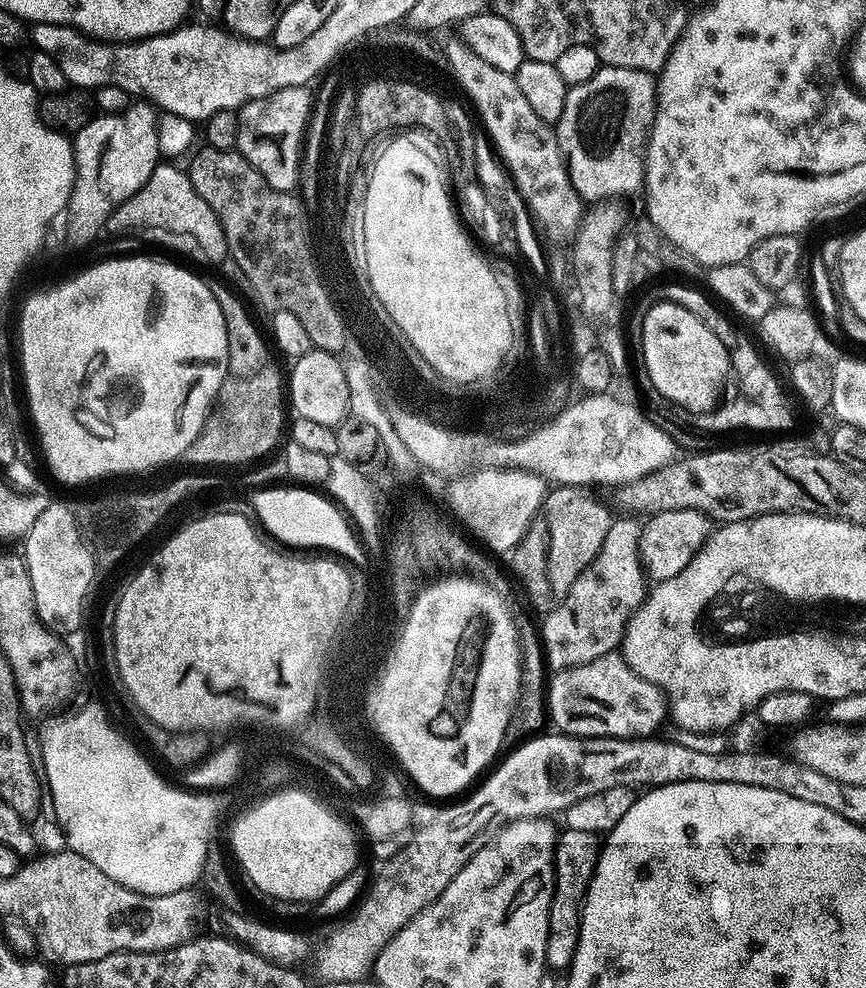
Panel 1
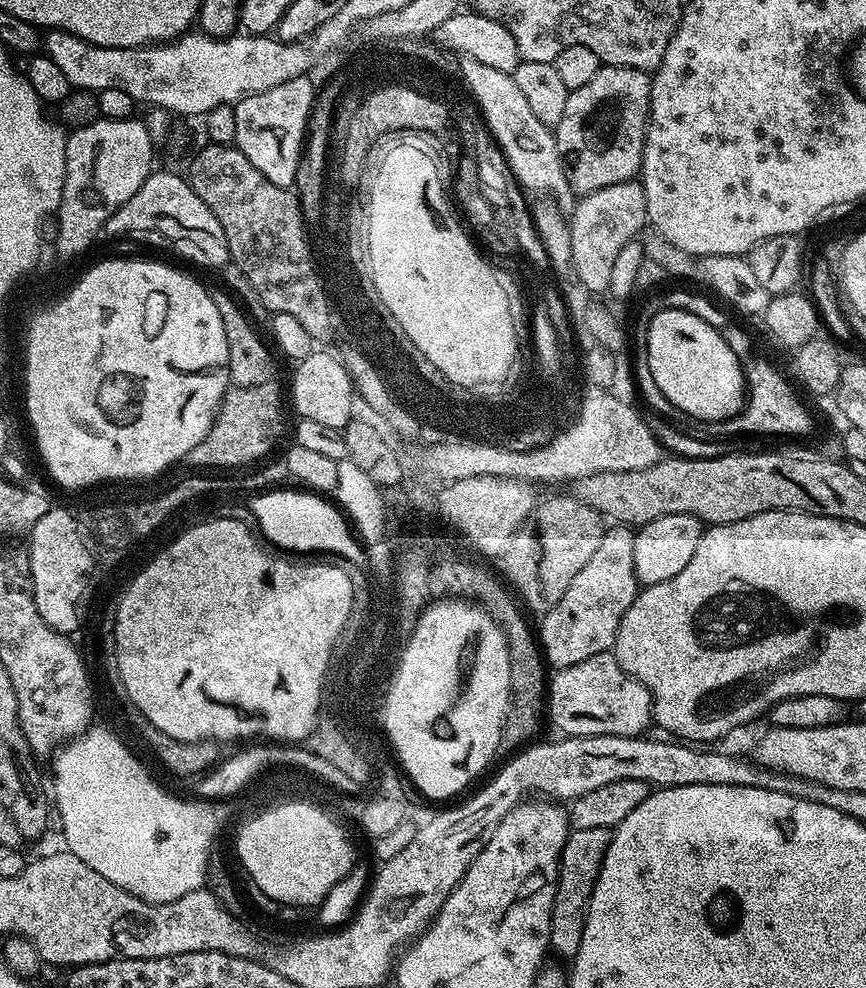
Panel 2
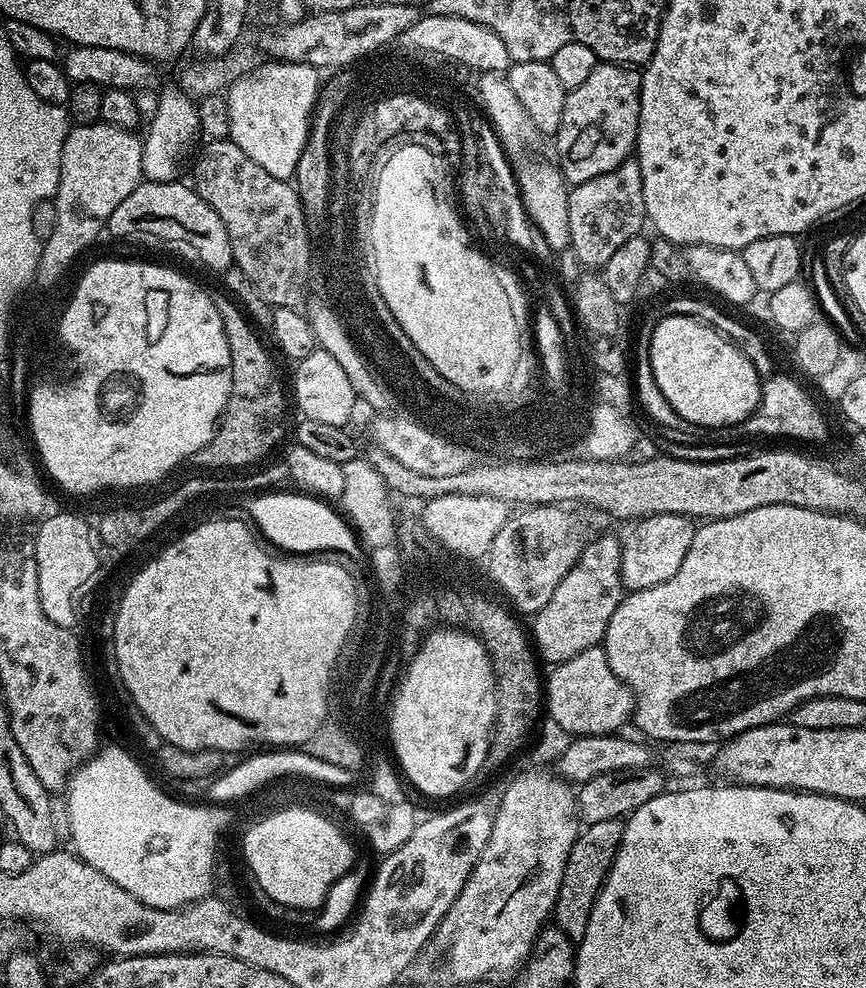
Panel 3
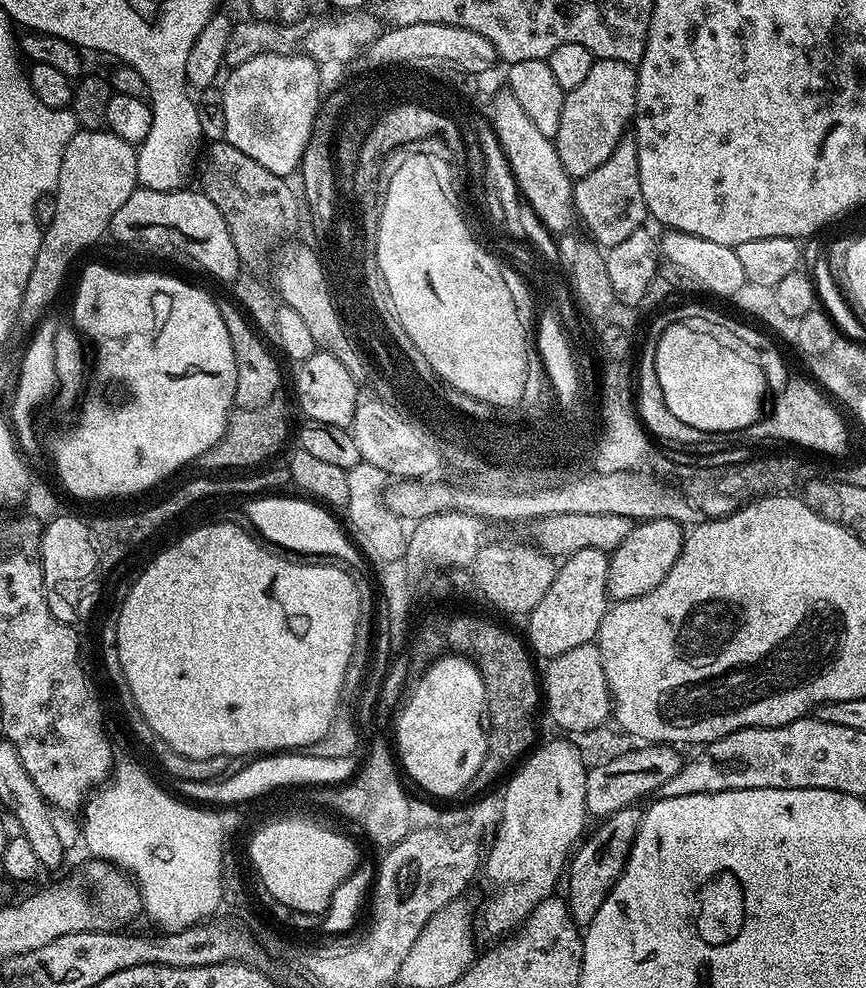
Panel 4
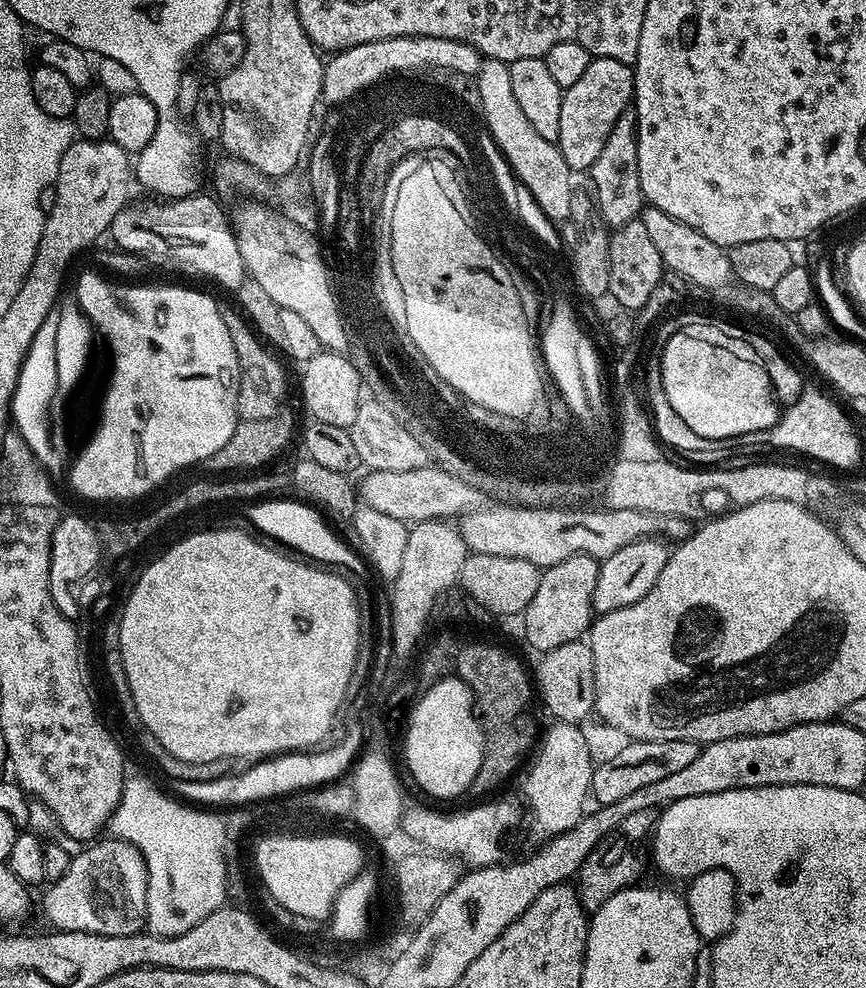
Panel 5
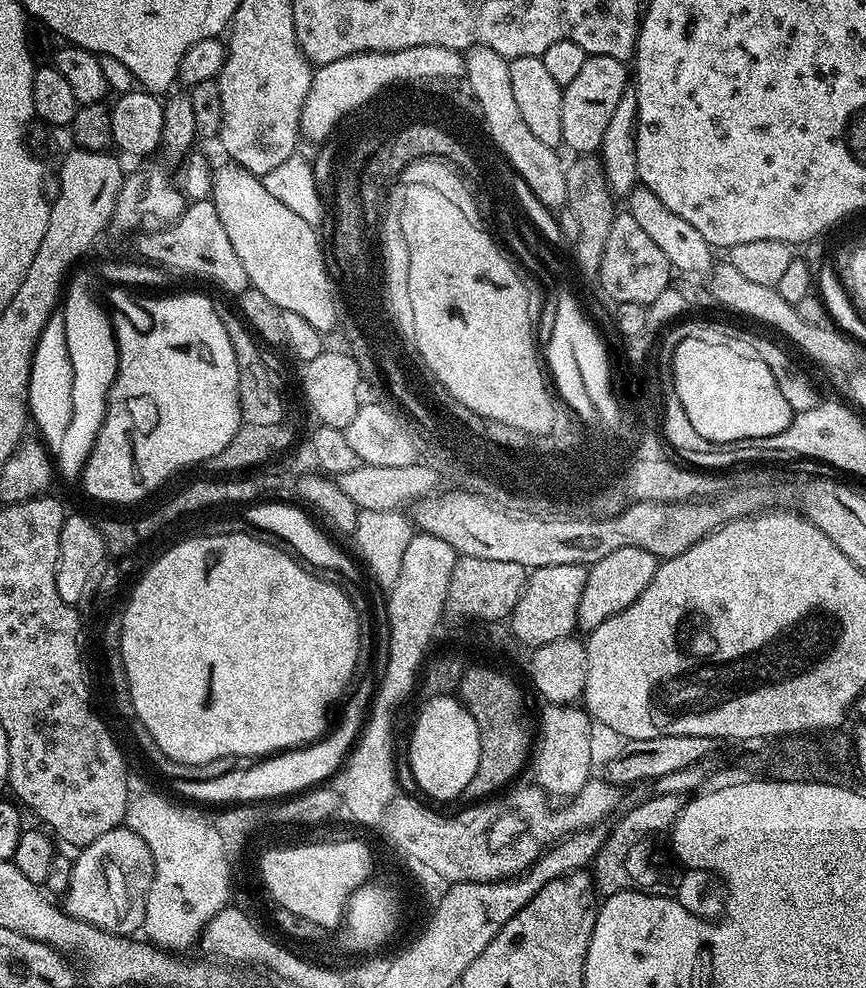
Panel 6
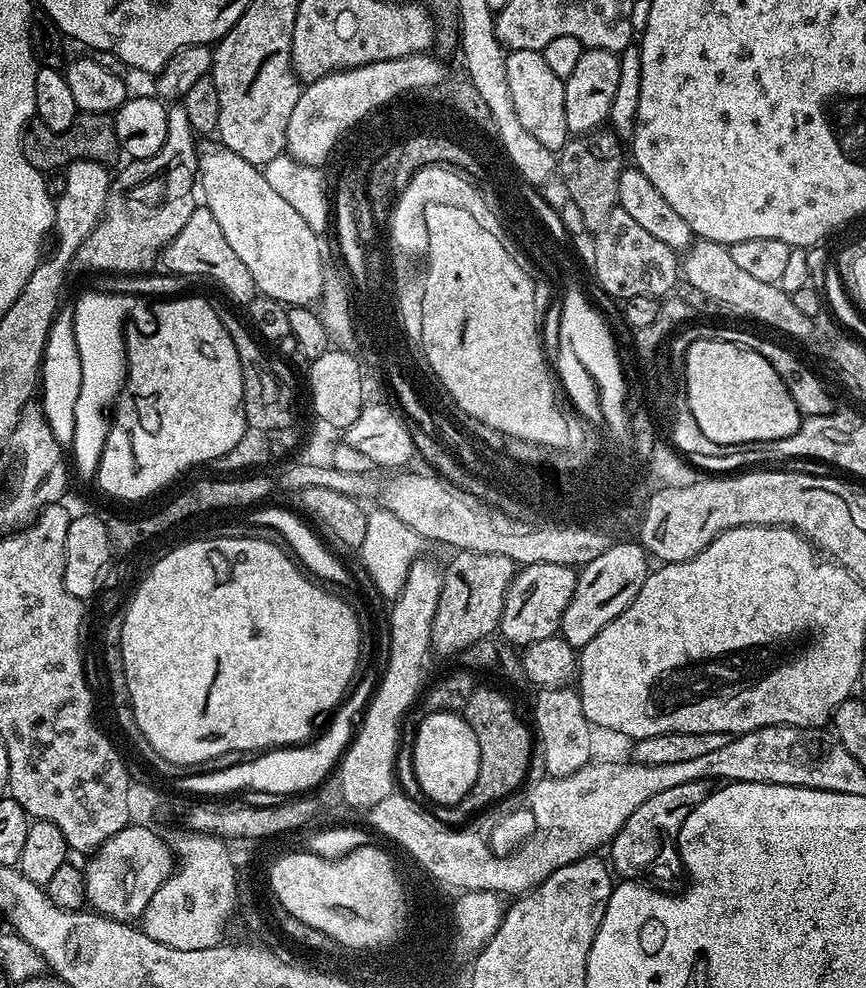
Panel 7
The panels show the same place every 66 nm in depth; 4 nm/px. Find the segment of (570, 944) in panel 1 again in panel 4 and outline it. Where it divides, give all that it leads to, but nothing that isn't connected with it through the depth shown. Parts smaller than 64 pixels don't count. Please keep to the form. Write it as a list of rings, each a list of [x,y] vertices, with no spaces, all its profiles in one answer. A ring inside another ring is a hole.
[[[636,806],[618,810],[611,818],[603,819],[596,833],[592,837],[589,835],[571,853],[566,864],[566,884],[568,880],[566,899],[570,914],[581,930],[587,929],[588,924],[598,916],[598,906],[602,906],[608,891],[618,882],[628,860],[628,851],[632,848],[636,832],[640,828],[641,815],[641,809]]]

